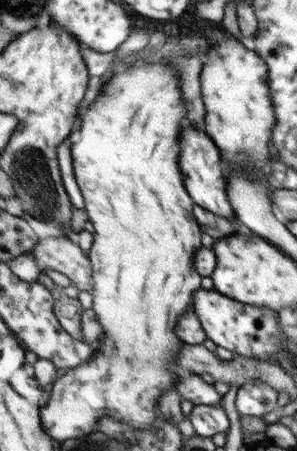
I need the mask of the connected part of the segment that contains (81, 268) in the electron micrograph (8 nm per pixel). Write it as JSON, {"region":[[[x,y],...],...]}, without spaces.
{"region":[[[48,237],[40,239],[30,250],[35,256],[38,268],[56,270],[65,274],[75,286],[91,292],[93,276],[91,262],[80,247],[68,237]]]}

